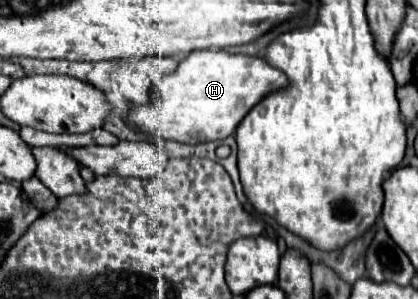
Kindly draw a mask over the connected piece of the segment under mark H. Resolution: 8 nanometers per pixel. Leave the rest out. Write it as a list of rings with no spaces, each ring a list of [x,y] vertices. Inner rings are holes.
[[[194,51],[174,73],[164,75],[156,85],[158,99],[148,105],[132,105],[128,123],[152,139],[172,139],[178,143],[208,143],[226,139],[244,119],[244,115],[268,93],[284,89],[288,77],[262,57],[250,57],[228,51]]]

